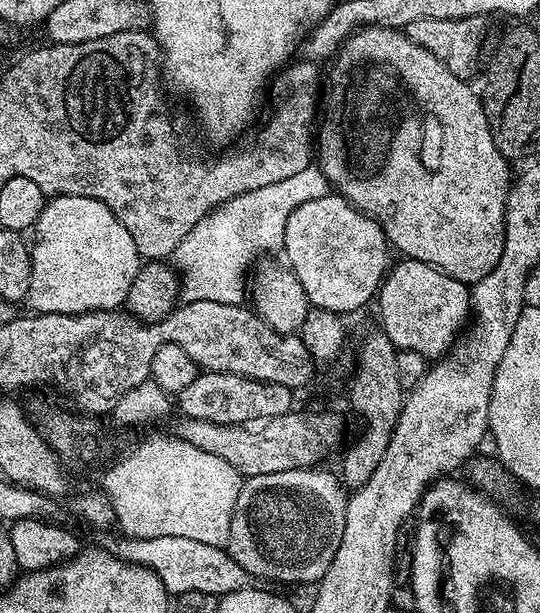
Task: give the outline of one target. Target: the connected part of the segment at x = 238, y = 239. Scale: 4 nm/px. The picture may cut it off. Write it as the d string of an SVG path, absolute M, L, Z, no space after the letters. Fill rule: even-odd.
M310 164L292 178L244 192L220 204L194 225L168 258L172 268L180 274L179 298L183 302L241 304L248 293L245 273L251 253L283 254L286 222L294 208L327 196L329 191L328 180L319 166Z

